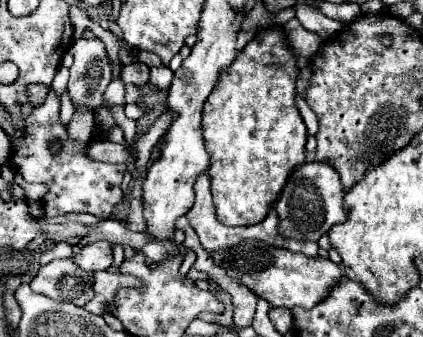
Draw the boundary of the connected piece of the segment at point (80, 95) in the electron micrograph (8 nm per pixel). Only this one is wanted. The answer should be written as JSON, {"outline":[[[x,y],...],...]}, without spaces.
{"outline":[[[78,38],[72,42],[70,52],[74,54],[68,82],[70,98],[76,108],[96,112],[102,108],[104,90],[110,84],[110,66],[104,44],[100,40]]]}

